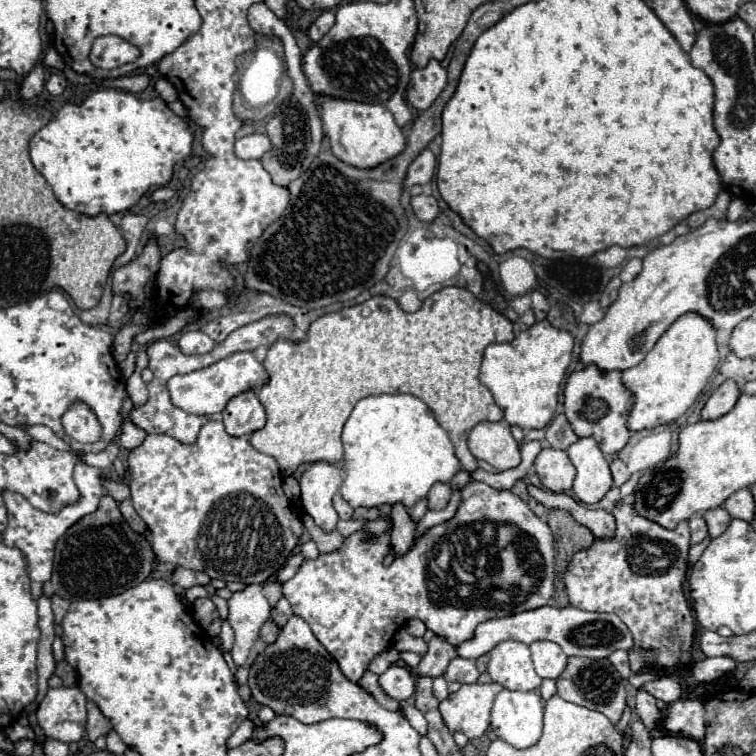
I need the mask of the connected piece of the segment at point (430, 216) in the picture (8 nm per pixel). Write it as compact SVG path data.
M417 195L411 199L411 205L421 221L435 221L439 215L439 203L433 195Z

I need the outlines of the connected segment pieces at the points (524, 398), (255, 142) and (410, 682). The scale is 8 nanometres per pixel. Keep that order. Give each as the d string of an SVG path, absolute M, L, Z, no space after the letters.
M547 319L521 331L509 343L491 343L485 349L479 381L491 391L495 403L505 411L509 425L523 429L545 427L559 401L559 385L565 369L571 363L573 335L563 329L555 329Z
M251 133L235 141L235 155L239 159L259 159L269 149L271 141L267 139L267 135L261 133Z
M389 667L381 677L379 677L379 685L383 687L383 691L397 699L409 699L415 693L415 679L411 677L411 673L403 667Z

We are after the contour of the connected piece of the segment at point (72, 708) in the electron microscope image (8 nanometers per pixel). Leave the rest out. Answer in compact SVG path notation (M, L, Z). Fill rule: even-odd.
M79 687L49 689L37 709L37 723L51 739L73 743L79 741L87 725L87 697Z

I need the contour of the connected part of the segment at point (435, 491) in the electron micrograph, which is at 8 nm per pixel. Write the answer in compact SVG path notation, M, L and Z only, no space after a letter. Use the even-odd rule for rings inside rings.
M435 483L427 495L429 509L445 509L451 497L451 483Z

